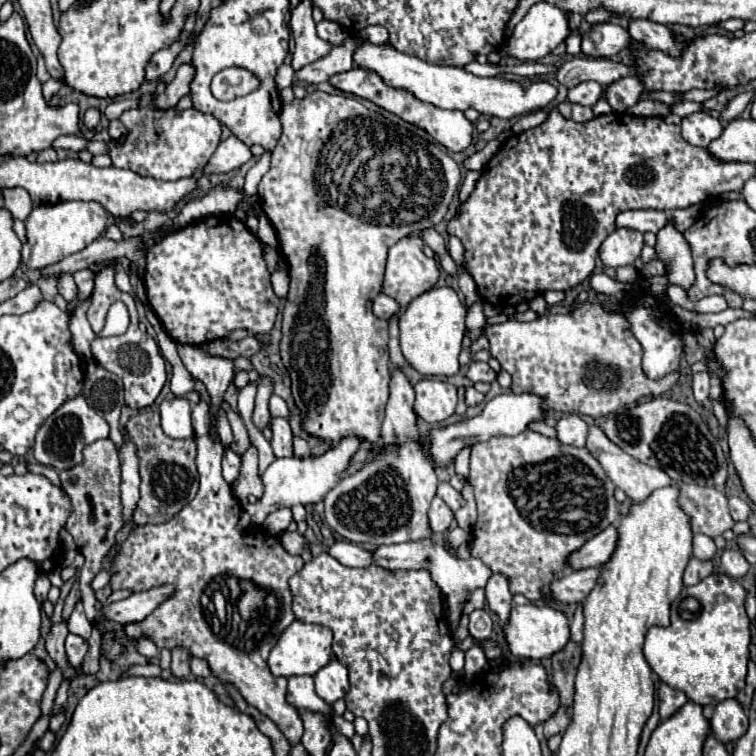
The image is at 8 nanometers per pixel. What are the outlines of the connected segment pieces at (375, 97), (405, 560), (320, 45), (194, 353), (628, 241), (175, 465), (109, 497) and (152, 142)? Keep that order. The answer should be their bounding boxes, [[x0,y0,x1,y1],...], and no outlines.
[[330,67,472,151],[374,537,492,633],[290,1,330,71],[176,343,232,435],[600,227,644,269],[126,409,198,525],[60,439,122,622],[110,97,220,181]]

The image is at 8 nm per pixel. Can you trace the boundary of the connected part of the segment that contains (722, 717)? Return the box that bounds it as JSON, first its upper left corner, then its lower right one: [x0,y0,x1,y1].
[710,699,746,743]

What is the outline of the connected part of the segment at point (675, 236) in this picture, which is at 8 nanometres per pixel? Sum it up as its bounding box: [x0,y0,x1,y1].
[656,221,694,289]

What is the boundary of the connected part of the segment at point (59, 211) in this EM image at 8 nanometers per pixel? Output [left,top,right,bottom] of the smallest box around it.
[22,201,106,271]

